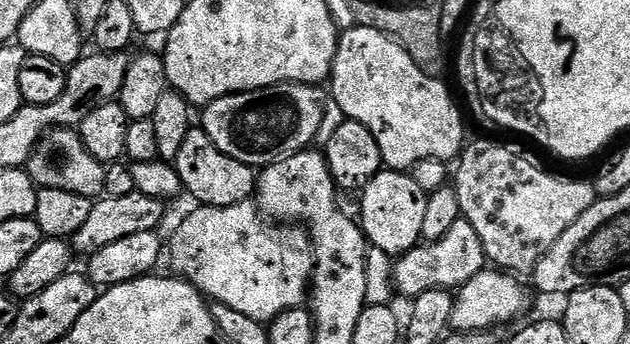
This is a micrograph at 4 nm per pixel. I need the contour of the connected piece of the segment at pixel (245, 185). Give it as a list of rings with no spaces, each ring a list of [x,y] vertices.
[[[192,125],[191,131],[185,136],[185,141],[181,144],[181,149],[177,151],[177,156],[173,160],[173,165],[177,176],[181,176],[181,184],[184,191],[196,198],[199,206],[216,206],[217,208],[229,208],[233,204],[252,201],[257,190],[257,170],[249,164],[241,164],[241,160],[233,160],[233,156],[225,156],[213,140],[209,140],[209,132],[205,132],[202,125]]]

